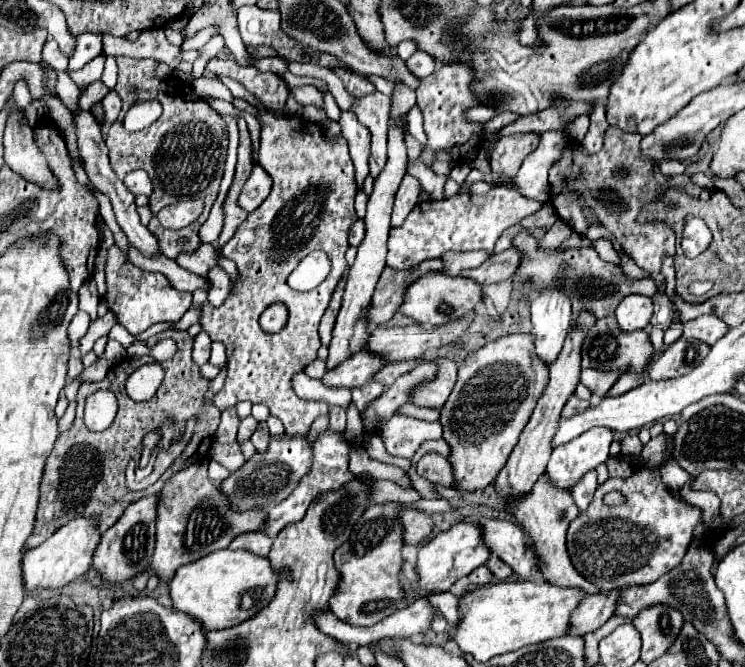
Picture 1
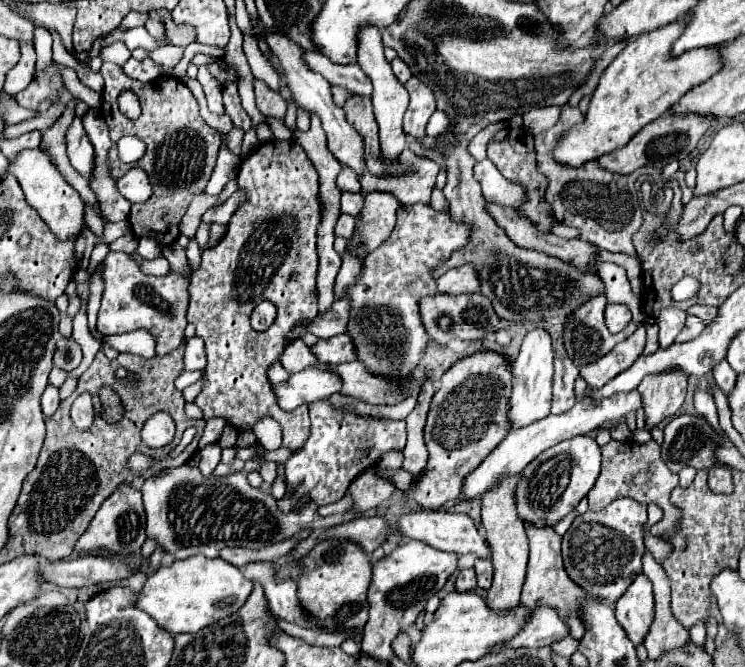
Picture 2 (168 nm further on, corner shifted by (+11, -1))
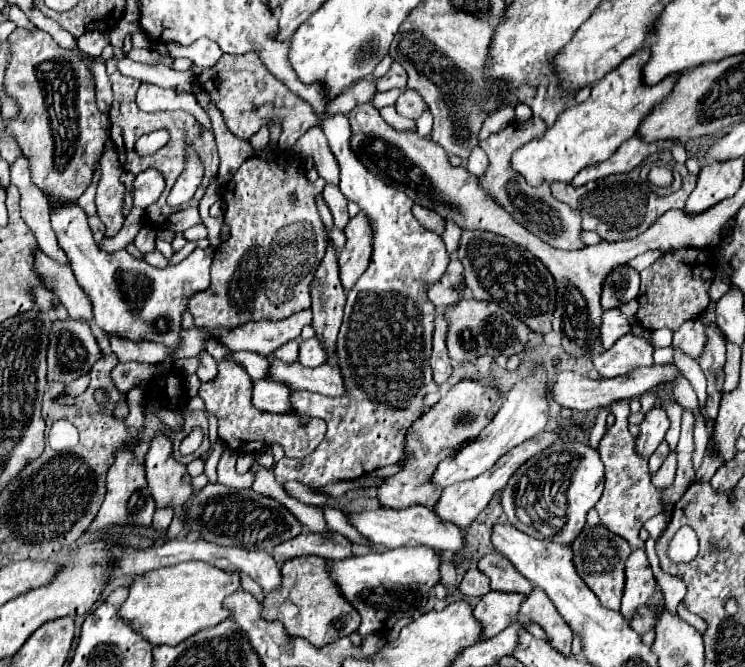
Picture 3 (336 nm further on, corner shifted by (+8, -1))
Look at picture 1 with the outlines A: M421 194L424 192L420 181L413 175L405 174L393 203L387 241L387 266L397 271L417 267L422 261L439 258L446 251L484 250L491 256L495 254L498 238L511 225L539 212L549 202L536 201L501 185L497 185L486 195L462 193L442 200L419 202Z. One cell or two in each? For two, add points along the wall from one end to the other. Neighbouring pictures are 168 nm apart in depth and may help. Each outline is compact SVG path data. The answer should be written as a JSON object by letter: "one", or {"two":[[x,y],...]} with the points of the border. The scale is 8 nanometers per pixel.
{"A":{"two":[[419,202],[399,225],[391,227]]}}

